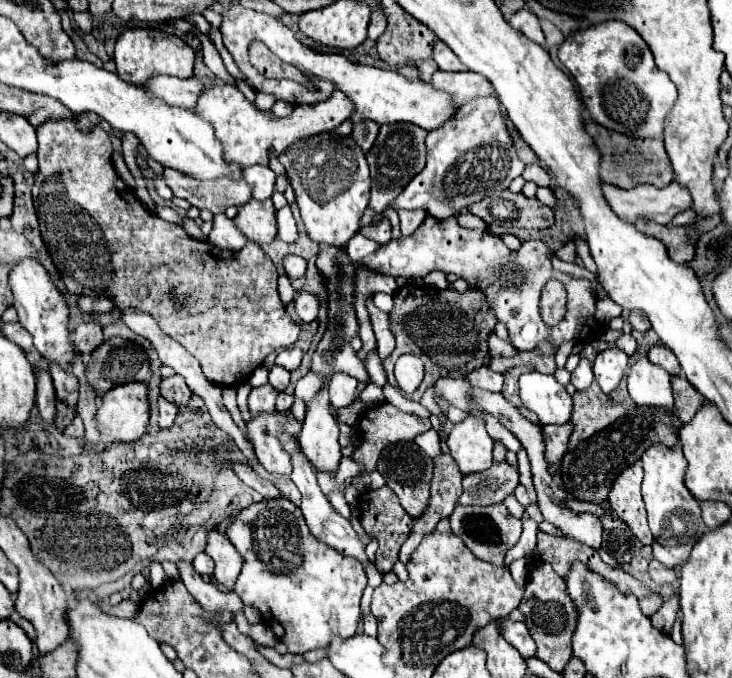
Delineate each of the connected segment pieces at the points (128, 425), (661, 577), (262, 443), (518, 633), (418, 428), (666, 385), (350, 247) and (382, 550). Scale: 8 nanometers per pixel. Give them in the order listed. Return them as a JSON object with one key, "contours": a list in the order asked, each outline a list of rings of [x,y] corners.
{"contours":[[[[127,383],[105,393],[97,411],[97,429],[125,443],[145,435],[149,425],[147,393],[147,383]]],[[[651,559],[651,563],[649,563],[649,573],[651,573],[651,577],[653,577],[653,581],[657,581],[657,583],[673,583],[673,581],[677,581],[677,577],[679,577],[679,573],[677,571],[669,571],[669,567],[661,567],[661,563],[657,563],[657,559]]],[[[273,413],[273,415],[257,415],[251,423],[247,423],[255,453],[259,463],[265,467],[265,471],[275,475],[289,475],[291,473],[291,461],[289,455],[283,451],[277,433],[279,429],[287,429],[293,435],[299,435],[301,425],[293,417],[293,413]]],[[[509,619],[503,621],[503,637],[525,657],[535,657],[535,643],[533,643],[533,637],[529,635],[529,629],[525,627],[525,623],[513,623]]],[[[381,403],[379,407],[365,411],[359,427],[363,445],[353,457],[361,461],[365,465],[365,473],[369,473],[375,471],[379,455],[389,443],[413,441],[419,433],[431,429],[431,423],[429,419],[419,419],[417,415],[397,411],[391,403]]],[[[641,357],[631,365],[627,387],[637,405],[673,409],[671,375],[663,367],[653,365],[647,357]]],[[[357,233],[349,243],[347,243],[347,253],[349,259],[353,259],[355,263],[359,263],[363,257],[371,255],[379,245],[375,241],[369,241],[367,237],[363,237],[361,233]]],[[[383,485],[381,489],[367,489],[367,491],[363,491],[361,493],[361,499],[359,499],[359,513],[361,513],[359,515],[361,527],[365,529],[365,533],[369,537],[377,539],[377,543],[379,543],[379,549],[375,553],[375,567],[381,573],[391,571],[393,569],[393,563],[397,561],[397,555],[399,555],[401,545],[409,537],[413,519],[405,513],[403,507],[399,507],[399,501],[397,501],[395,493],[387,485]]]]}

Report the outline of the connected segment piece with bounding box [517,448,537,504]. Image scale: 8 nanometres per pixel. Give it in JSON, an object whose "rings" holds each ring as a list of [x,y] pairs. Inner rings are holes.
{"rings":[[[521,448],[521,450],[517,453],[517,459],[518,470],[520,473],[520,483],[527,489],[531,499],[531,504],[537,504],[537,493],[532,481],[531,466],[524,448]]]}

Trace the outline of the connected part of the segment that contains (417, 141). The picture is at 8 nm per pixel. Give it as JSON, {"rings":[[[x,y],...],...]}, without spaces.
{"rings":[[[387,123],[381,125],[379,135],[367,153],[367,163],[371,169],[371,201],[369,207],[375,213],[385,211],[389,205],[395,203],[397,195],[407,187],[407,183],[423,171],[425,167],[425,137],[427,131],[413,123]]]}

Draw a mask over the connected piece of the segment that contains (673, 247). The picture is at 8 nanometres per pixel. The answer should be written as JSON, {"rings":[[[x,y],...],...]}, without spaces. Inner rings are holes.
{"rings":[[[637,219],[637,221],[635,221],[635,227],[641,229],[645,235],[663,241],[663,245],[665,245],[667,251],[669,251],[669,257],[671,257],[675,263],[689,263],[689,261],[693,259],[695,247],[687,241],[687,231],[685,231],[685,227],[667,229],[665,225],[653,223],[653,221],[649,221],[649,219]]]}

